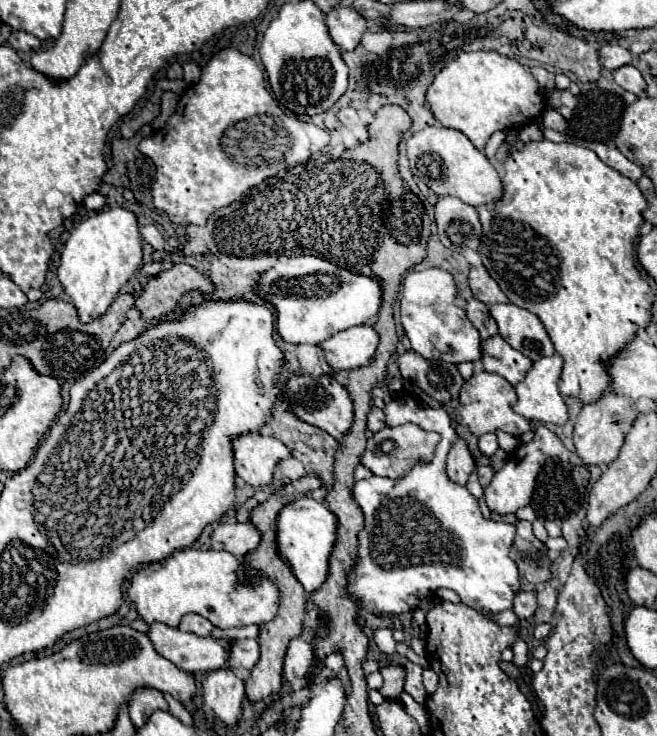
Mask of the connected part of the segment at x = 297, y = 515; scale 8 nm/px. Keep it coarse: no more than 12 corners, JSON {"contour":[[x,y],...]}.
{"contour":[[311,496],[277,518],[277,546],[307,594],[329,574],[337,516]]}

